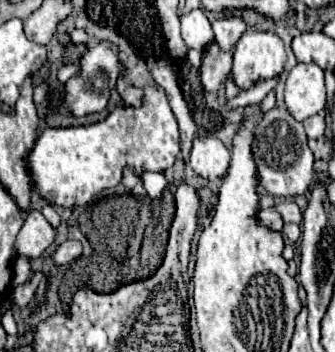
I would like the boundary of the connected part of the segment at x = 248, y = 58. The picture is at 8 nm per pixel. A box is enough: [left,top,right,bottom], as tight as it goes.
[232,27,286,89]

